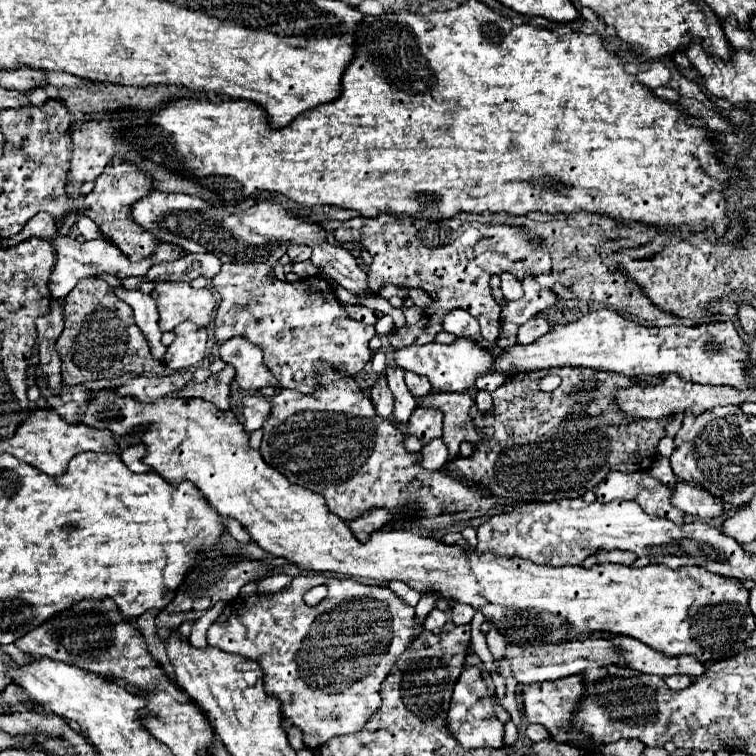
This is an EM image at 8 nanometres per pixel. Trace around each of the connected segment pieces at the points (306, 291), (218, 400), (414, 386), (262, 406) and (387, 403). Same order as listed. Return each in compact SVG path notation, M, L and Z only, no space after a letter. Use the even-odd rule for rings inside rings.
M224 263L220 273L212 279L214 289L220 293L220 305L214 319L214 339L218 345L232 337L244 337L252 345L260 347L264 351L264 363L272 371L272 375L280 381L284 389L296 389L300 393L314 393L320 383L316 377L318 365L330 365L336 369L342 377L354 377L364 365L368 363L368 341L376 335L372 325L364 325L360 321L354 321L348 317L340 301L336 299L334 287L322 279L322 277L308 277L300 279L296 283L280 281L274 277L274 271L270 265L246 265L246 263ZM302 371L304 379L294 381L294 373Z
M226 365L220 373L214 373L206 383L198 383L198 385L188 385L186 389L180 391L180 397L200 397L204 401L214 403L220 411L228 411L234 409L234 403L230 401L230 385L234 379L236 371L232 369L232 365Z
M406 373L406 385L414 397L424 397L432 389L430 381L426 381L426 377L418 377L416 373Z
M250 395L244 397L242 403L242 415L244 415L244 429L246 433L252 433L256 429L260 429L264 425L264 421L270 417L270 399L262 397L262 395Z
M380 375L374 381L374 385L370 389L370 399L374 401L374 407L376 407L376 411L378 411L380 417L390 417L392 415L394 397L392 397L392 393L388 389L388 381L386 381L384 375Z

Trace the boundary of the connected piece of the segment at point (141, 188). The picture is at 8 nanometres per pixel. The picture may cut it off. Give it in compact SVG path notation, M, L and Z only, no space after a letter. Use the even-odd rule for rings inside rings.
M110 159L104 173L96 179L96 187L92 193L84 197L84 215L90 217L102 231L104 239L116 243L116 247L130 257L130 261L142 261L158 249L160 241L150 235L146 229L142 229L132 219L132 205L140 201L142 197L150 195L154 191L154 181L150 175L142 173L134 163L122 161L122 159Z

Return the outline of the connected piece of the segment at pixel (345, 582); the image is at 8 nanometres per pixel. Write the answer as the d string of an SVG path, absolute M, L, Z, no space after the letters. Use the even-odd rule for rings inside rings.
M310 573L310 575L298 575L294 577L292 585L280 593L272 593L272 595L250 595L250 597L236 597L232 599L230 603L226 603L222 615L214 621L214 625L210 625L208 629L208 645L210 647L218 647L222 651L230 651L234 655L242 655L246 659L252 659L252 661L258 661L260 667L262 667L262 681L264 681L264 691L268 695L274 695L280 705L282 705L282 717L284 719L292 719L294 721L294 727L298 727L302 733L304 733L304 745L308 749L320 749L328 739L336 737L336 735L348 735L348 733L356 733L360 731L366 721L380 709L382 705L382 699L380 699L380 685L382 681L386 679L386 675L390 673L394 661L398 661L398 657L408 649L408 645L412 643L414 639L414 607L406 605L404 601L400 601L388 587L376 587L376 585L364 585L364 583L358 583L354 579L336 579L336 577L324 577L320 573ZM314 585L326 585L328 587L328 597L316 605L316 607L308 607L302 599L300 599L300 591L308 591L312 589ZM366 629L366 641L336 641L336 637L344 637L352 631L362 631Z

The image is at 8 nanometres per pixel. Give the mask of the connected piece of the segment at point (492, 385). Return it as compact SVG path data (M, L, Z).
M484 373L476 379L476 387L478 389L486 389L486 391L496 391L504 381L508 379L508 373Z

